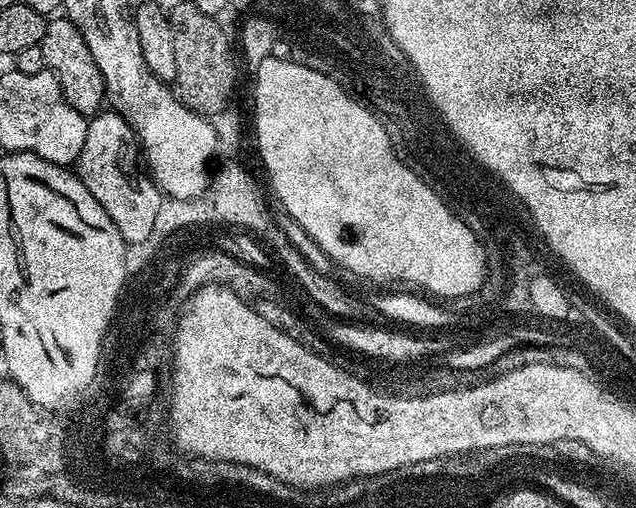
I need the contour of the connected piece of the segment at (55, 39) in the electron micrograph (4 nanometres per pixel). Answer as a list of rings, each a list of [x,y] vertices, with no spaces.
[[[54,17],[49,20],[44,29],[44,37],[41,44],[46,62],[46,70],[51,71],[60,81],[60,89],[64,97],[76,109],[76,113],[87,117],[93,117],[103,110],[108,96],[104,77],[100,73],[100,65],[92,58],[92,52],[88,49],[88,41],[76,29],[76,25],[65,17]]]

